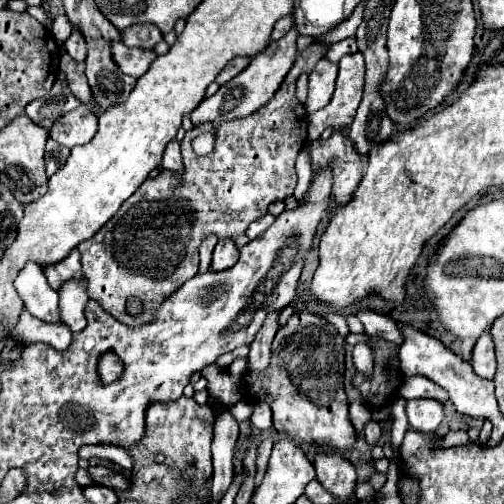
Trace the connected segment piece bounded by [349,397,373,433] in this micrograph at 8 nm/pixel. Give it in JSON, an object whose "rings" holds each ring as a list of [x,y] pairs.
{"rings":[[[361,397],[355,399],[355,401],[349,405],[349,417],[351,417],[351,423],[353,423],[353,427],[355,427],[357,433],[361,433],[363,427],[365,427],[365,423],[369,423],[369,421],[373,419],[373,417],[371,417],[371,411],[365,407],[365,403],[363,403]]]}

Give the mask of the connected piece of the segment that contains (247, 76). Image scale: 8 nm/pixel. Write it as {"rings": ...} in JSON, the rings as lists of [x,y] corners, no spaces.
{"rings":[[[293,23],[293,27],[285,33],[285,37],[267,45],[267,49],[263,53],[259,53],[259,57],[253,57],[251,63],[247,65],[247,69],[243,69],[243,73],[239,73],[239,77],[233,77],[231,81],[227,81],[225,85],[219,87],[219,91],[215,95],[207,97],[205,101],[201,101],[197,105],[197,109],[191,113],[193,125],[205,123],[205,121],[231,121],[237,117],[245,117],[245,115],[257,111],[261,105],[265,105],[273,97],[273,93],[279,89],[287,71],[293,67],[293,61],[297,57],[297,45],[295,45],[297,37],[299,37],[299,33]]]}

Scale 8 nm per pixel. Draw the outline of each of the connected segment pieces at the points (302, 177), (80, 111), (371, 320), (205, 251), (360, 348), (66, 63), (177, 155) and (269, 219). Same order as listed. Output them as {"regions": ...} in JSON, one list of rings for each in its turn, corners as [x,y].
{"regions":[[[[307,144],[299,153],[295,163],[296,174],[298,177],[297,185],[294,189],[293,196],[297,201],[302,201],[309,183],[312,179],[312,167],[310,159],[310,145]]],[[[79,105],[75,111],[69,111],[59,121],[55,121],[49,137],[71,149],[75,145],[85,145],[87,141],[91,141],[95,131],[97,115],[87,105]]],[[[361,309],[357,313],[359,321],[363,323],[365,327],[365,333],[367,335],[377,335],[381,339],[387,339],[387,341],[393,341],[397,345],[401,345],[401,333],[395,325],[395,321],[383,313],[377,313],[377,311],[369,311],[369,309]]],[[[209,235],[207,241],[201,243],[199,247],[199,255],[201,255],[201,265],[199,265],[199,273],[207,273],[211,269],[211,253],[213,253],[213,247],[217,243],[217,237]]],[[[357,343],[357,345],[353,347],[353,363],[355,363],[355,369],[357,369],[357,371],[369,375],[371,369],[373,369],[373,367],[371,367],[371,359],[373,359],[373,355],[369,353],[369,347],[367,347],[365,343]]],[[[67,53],[61,55],[61,63],[59,63],[59,69],[67,75],[67,85],[71,89],[71,93],[75,93],[75,97],[81,101],[81,103],[87,103],[91,105],[93,103],[93,97],[91,97],[91,89],[87,85],[87,79],[85,79],[85,65],[83,63],[75,63]]],[[[175,139],[163,153],[163,161],[161,161],[163,169],[171,169],[171,171],[181,171],[183,163],[181,163],[181,151],[179,151],[179,141]]],[[[263,215],[263,217],[259,217],[259,219],[255,219],[251,225],[249,225],[249,229],[247,229],[247,237],[249,239],[255,239],[255,237],[259,237],[261,233],[265,233],[267,229],[269,229],[269,225],[275,221],[275,217],[273,215]]]]}

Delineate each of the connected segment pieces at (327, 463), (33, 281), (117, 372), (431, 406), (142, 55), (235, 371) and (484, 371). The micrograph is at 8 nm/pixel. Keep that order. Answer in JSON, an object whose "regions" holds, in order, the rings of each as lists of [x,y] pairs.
{"regions":[[[[317,453],[313,467],[317,471],[317,481],[341,503],[347,503],[357,483],[353,465],[339,453]]],[[[27,263],[15,279],[15,289],[25,303],[25,309],[47,323],[61,323],[57,291],[49,287],[45,273],[39,265]]],[[[103,353],[103,357],[99,357],[97,373],[99,381],[103,381],[103,385],[109,385],[123,375],[123,363],[119,361],[119,357],[115,357],[115,353]]],[[[413,399],[407,401],[409,425],[421,433],[435,433],[445,417],[445,407],[441,401],[431,399]]],[[[111,43],[111,53],[119,69],[131,77],[141,77],[149,69],[151,61],[157,57],[155,51],[141,47],[125,47],[123,43]]],[[[237,357],[231,365],[229,365],[229,369],[227,371],[231,371],[231,375],[233,377],[243,377],[245,373],[247,373],[247,357]]],[[[485,331],[475,347],[473,347],[473,357],[471,357],[471,365],[475,375],[479,375],[481,379],[493,379],[495,377],[495,351],[493,351],[493,341],[491,341],[491,333]]]]}

